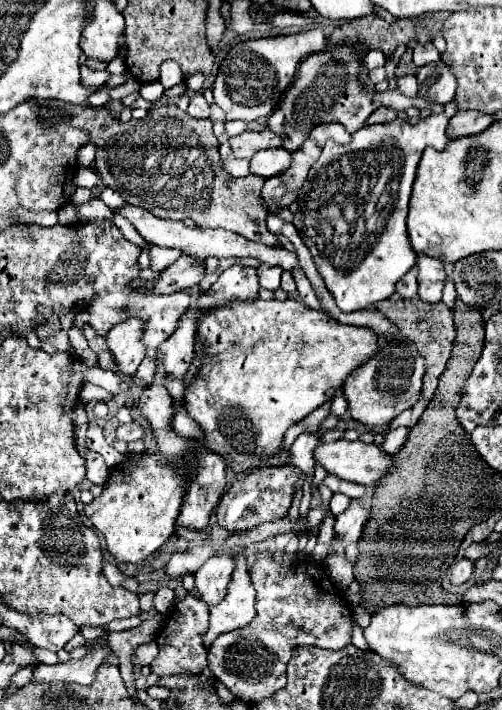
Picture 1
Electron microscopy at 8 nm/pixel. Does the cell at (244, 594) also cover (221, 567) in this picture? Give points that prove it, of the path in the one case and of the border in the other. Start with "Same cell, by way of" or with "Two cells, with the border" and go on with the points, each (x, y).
Two cells, with the border (209, 607), (219, 604), (221, 602), (221, 599), (223, 599), (223, 597), (226, 595), (227, 587), (230, 583), (232, 572), (235, 568), (234, 555)

